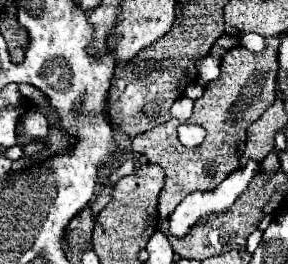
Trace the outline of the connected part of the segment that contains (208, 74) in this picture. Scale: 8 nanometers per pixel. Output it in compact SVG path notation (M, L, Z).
M210 50L210 54L198 64L198 74L200 74L198 84L202 84L202 86L206 86L210 80L214 80L214 78L220 76L220 60L212 56L212 50Z

